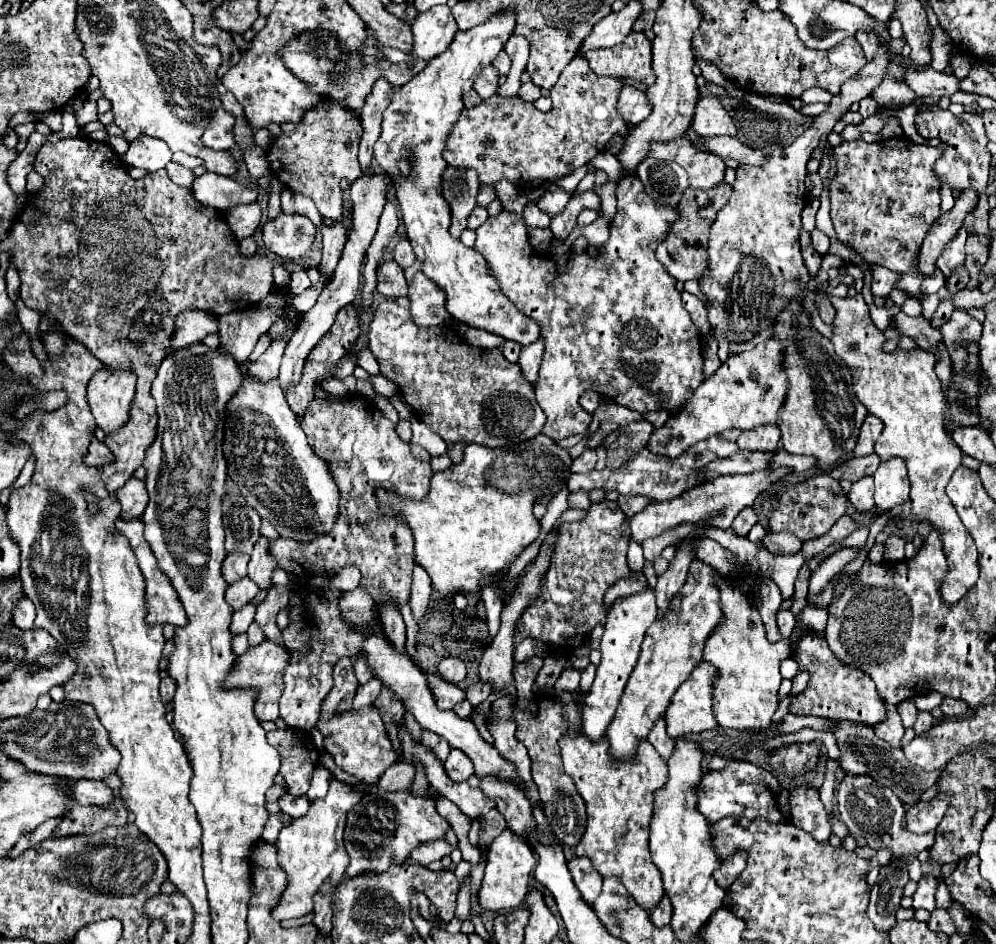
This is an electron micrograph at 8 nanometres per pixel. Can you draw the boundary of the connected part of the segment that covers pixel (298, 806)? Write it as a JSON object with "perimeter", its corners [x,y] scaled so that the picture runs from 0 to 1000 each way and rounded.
{"perimeter":[[[285,836],[283,844],[279,846],[279,853],[291,865],[301,865],[311,857],[311,849],[307,842],[293,842],[289,836]]]}

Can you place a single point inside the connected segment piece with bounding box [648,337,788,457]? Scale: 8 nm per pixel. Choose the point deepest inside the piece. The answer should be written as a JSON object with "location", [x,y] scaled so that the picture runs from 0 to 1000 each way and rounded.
{"location":[751,413]}

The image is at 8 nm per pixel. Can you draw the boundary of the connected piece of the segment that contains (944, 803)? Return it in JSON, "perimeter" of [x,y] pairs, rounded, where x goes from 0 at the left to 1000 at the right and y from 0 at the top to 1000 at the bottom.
{"perimeter":[[[942,842],[932,851],[922,849],[910,861],[910,878],[914,882],[934,882],[942,876],[952,855],[952,844]]]}

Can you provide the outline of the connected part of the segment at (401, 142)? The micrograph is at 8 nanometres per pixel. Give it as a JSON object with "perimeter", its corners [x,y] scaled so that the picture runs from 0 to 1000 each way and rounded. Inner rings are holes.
{"perimeter":[[[510,10],[498,14],[494,22],[488,22],[486,26],[474,29],[472,33],[460,33],[454,48],[442,56],[442,60],[430,65],[426,75],[400,94],[386,118],[384,141],[378,149],[376,168],[396,190],[410,255],[424,281],[424,289],[448,308],[448,323],[454,336],[470,342],[472,346],[488,349],[512,361],[520,361],[522,365],[532,365],[542,357],[542,344],[522,332],[506,315],[486,272],[450,247],[454,224],[442,200],[444,185],[450,177],[444,162],[448,158],[450,141],[454,141],[454,135],[466,115],[464,103],[474,94],[484,73],[490,71],[506,52],[516,24],[516,14]],[[404,168],[412,173],[410,185],[402,183],[400,173]]]}

